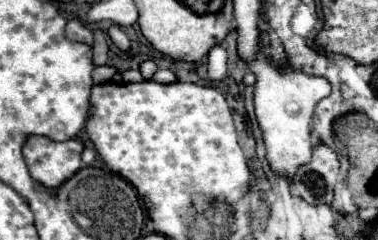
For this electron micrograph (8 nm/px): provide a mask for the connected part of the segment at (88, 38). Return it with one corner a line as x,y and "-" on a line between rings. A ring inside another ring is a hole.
73,19
73,21
69,21
67,23
67,27
65,27
65,35
67,35
67,39
73,39
73,41
84,42
86,44
93,44
93,32
89,27
81,23
79,19

